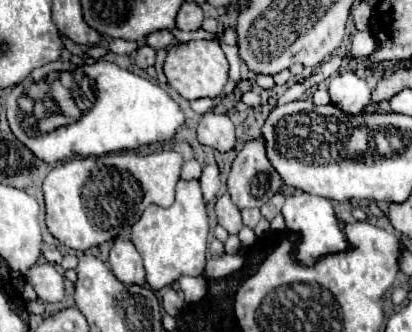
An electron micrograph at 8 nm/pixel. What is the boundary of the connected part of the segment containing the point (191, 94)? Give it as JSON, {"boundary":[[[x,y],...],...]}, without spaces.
{"boundary":[[[208,40],[180,42],[168,50],[164,62],[164,76],[168,84],[190,102],[196,98],[216,98],[228,82],[228,60],[218,42]]]}

